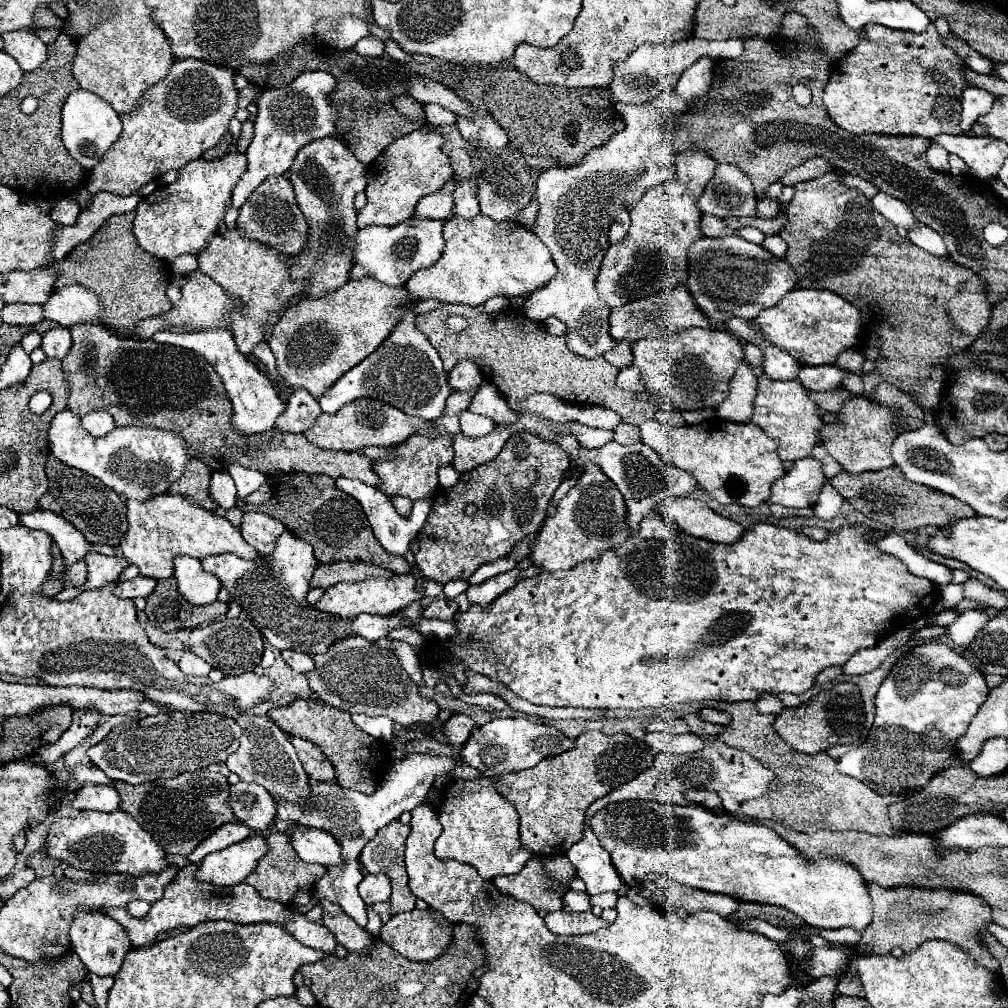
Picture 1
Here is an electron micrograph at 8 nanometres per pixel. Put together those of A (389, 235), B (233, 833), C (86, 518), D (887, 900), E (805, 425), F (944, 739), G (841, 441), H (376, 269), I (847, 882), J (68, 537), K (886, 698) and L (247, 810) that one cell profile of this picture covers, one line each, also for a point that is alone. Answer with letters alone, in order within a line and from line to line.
A H
B
C
D
E
F K
G
I
J
L

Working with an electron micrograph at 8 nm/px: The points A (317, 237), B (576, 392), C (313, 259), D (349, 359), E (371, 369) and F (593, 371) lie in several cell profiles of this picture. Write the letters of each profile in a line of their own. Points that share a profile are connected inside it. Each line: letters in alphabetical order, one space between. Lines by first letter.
A C
B F
D
E

